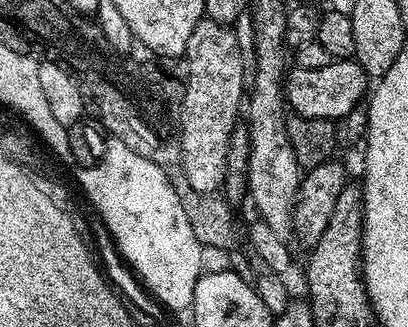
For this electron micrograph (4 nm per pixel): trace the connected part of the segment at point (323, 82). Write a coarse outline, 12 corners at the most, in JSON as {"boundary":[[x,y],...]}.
{"boundary":[[353,59],[294,66],[294,115],[336,121],[362,106],[370,76]]}

